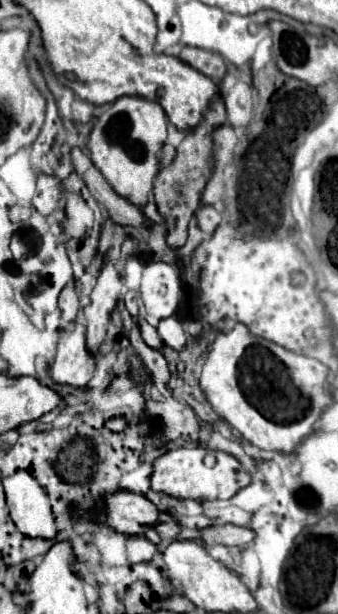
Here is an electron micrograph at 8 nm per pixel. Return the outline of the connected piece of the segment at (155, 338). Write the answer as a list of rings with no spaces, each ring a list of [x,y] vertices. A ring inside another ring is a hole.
[[[139,315],[137,325],[139,325],[139,331],[141,331],[143,341],[145,341],[149,347],[153,347],[153,349],[161,349],[163,341],[161,341],[161,337],[159,337],[157,329],[155,329],[155,327],[151,327],[151,325],[145,321],[145,317],[143,317],[143,315]]]

